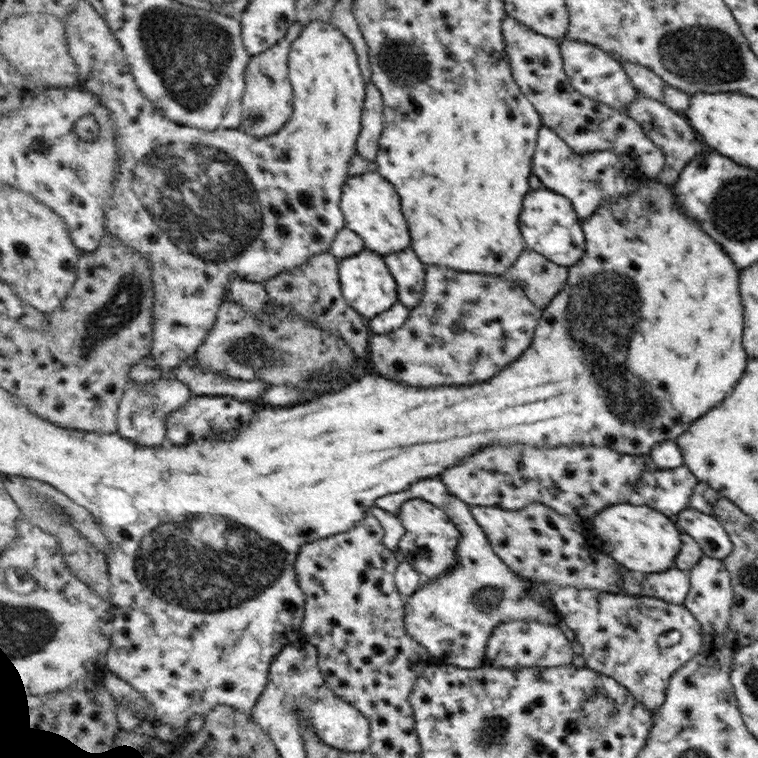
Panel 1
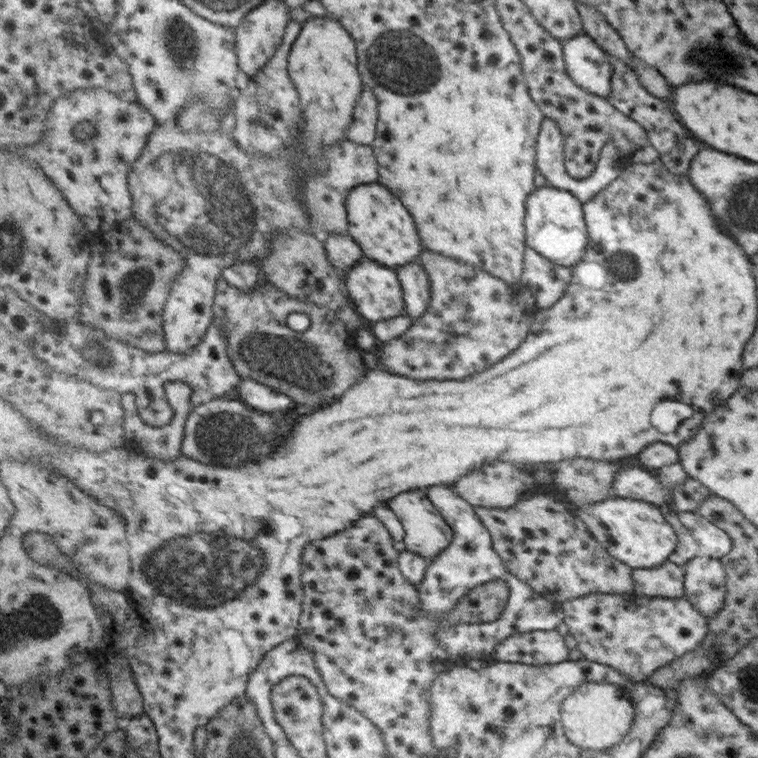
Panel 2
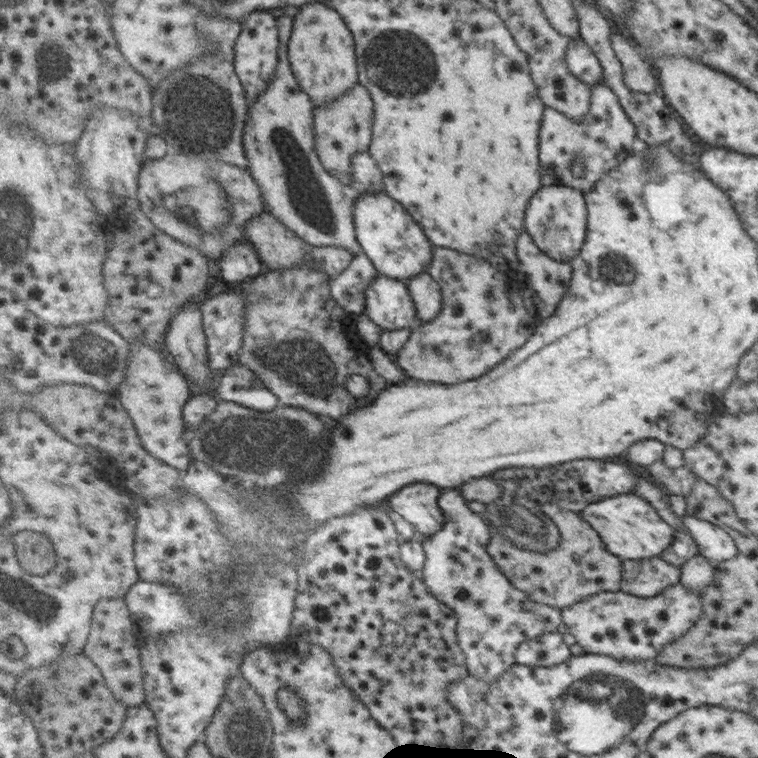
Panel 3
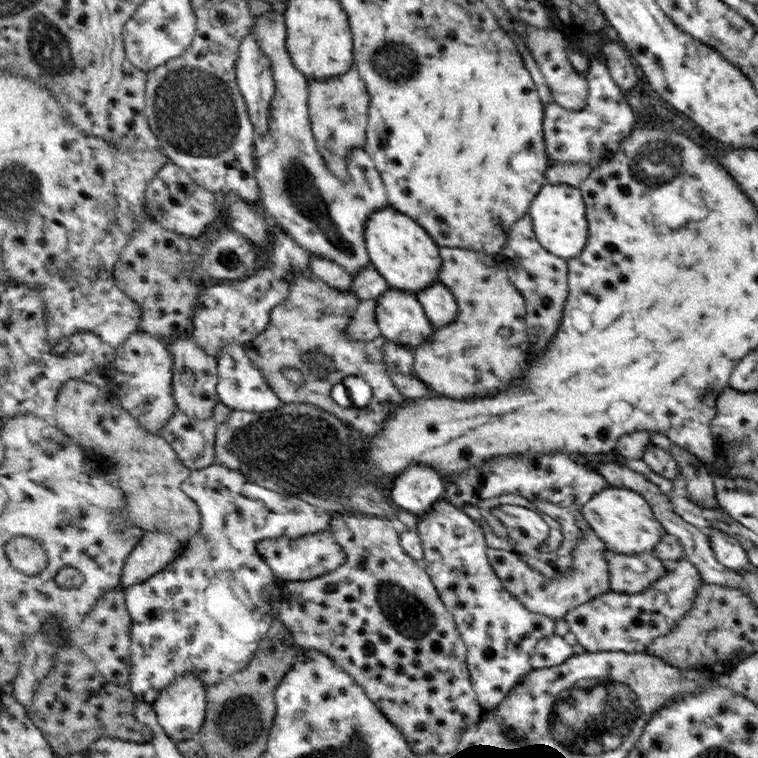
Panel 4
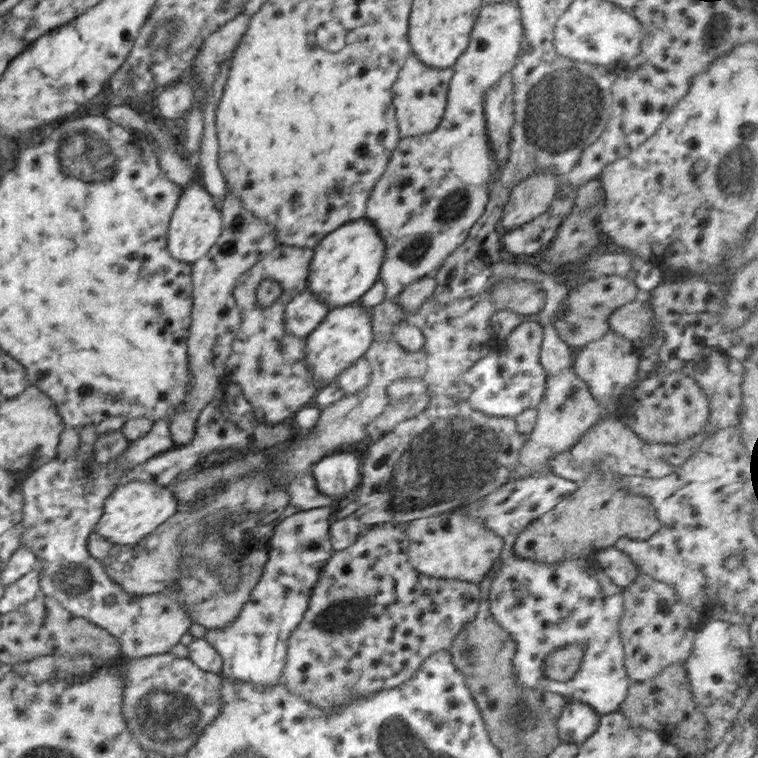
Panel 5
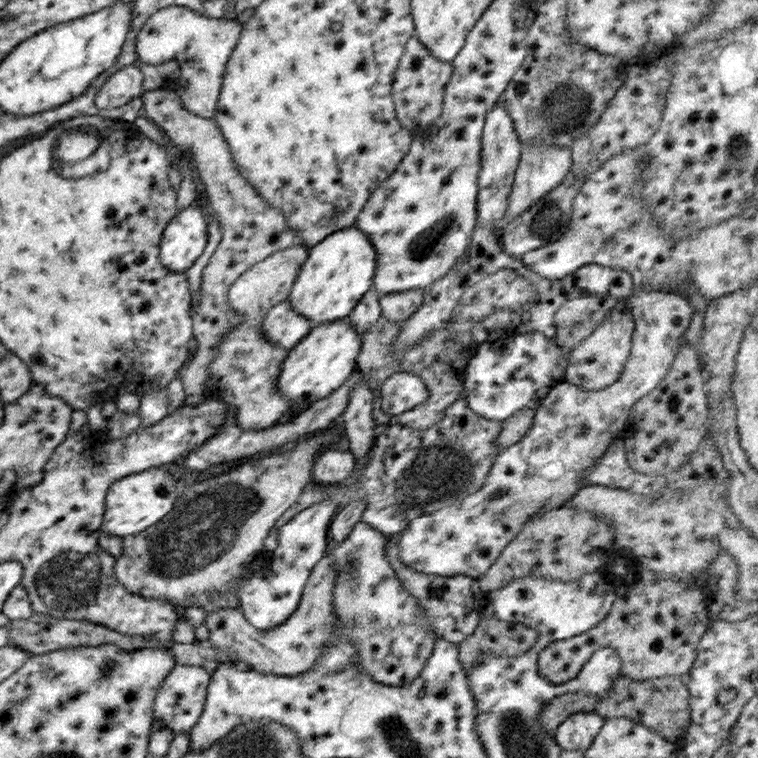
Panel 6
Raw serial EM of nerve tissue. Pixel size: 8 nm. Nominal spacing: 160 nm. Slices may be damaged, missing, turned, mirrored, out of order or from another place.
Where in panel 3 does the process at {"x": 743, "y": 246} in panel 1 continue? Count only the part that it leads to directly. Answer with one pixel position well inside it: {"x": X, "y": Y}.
{"x": 756, "y": 183}

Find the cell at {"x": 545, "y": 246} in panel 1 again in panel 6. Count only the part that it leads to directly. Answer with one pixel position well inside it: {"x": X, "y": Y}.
{"x": 183, "y": 240}

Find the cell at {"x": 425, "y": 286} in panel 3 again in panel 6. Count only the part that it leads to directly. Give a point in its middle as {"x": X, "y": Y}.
{"x": 281, "y": 327}

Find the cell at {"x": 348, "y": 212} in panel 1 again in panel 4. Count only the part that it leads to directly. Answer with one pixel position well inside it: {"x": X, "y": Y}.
{"x": 399, "y": 248}

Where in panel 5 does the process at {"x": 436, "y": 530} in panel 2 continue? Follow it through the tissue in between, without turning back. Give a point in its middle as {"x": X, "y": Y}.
{"x": 334, "y": 476}

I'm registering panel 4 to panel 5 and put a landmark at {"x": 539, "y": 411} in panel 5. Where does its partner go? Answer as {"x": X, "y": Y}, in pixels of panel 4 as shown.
{"x": 218, "y": 411}

